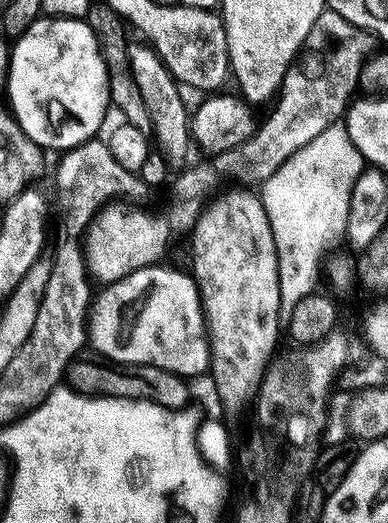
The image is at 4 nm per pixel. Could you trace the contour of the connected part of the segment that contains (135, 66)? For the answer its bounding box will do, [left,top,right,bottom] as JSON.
[128,42,190,170]

